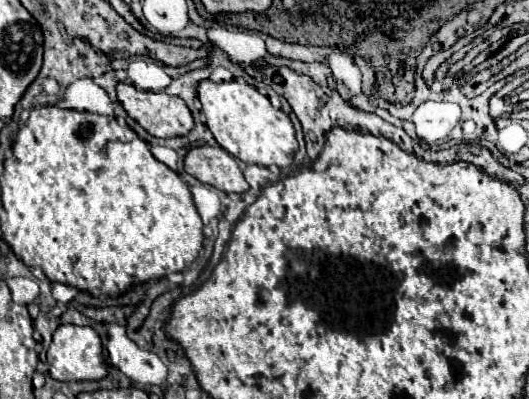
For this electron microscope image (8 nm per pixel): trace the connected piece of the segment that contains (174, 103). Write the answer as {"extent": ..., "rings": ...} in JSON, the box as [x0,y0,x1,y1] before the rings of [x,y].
{"extent":[117,83,193,139],"rings":[[[119,83],[117,85],[117,99],[119,103],[125,107],[127,115],[133,117],[147,133],[151,133],[153,137],[161,137],[161,139],[169,139],[169,137],[183,137],[193,129],[193,119],[191,119],[191,111],[187,109],[185,101],[181,97],[175,95],[167,95],[167,93],[153,93],[153,91],[141,91],[135,89],[129,83]]]}

